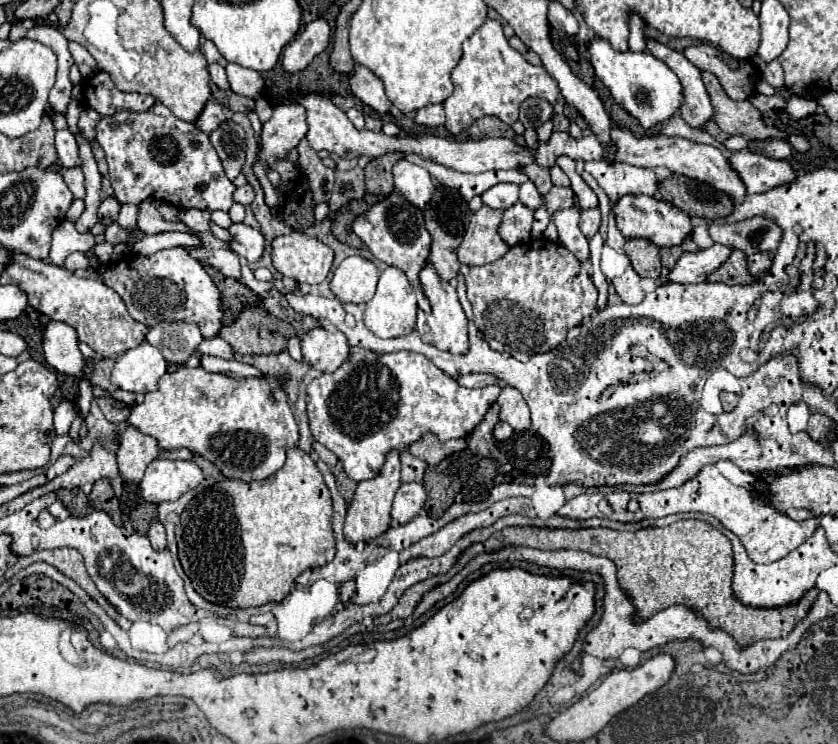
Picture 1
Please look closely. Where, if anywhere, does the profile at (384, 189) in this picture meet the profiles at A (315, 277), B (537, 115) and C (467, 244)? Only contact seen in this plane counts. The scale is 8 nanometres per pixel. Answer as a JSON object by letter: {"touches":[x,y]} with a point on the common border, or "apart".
{"A":"apart","B":"apart","C":"apart"}

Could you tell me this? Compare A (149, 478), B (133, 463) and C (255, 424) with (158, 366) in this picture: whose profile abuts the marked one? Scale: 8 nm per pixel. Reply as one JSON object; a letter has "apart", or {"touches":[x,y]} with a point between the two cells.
{"A":"apart","B":"apart","C":{"touches":[158,384]}}

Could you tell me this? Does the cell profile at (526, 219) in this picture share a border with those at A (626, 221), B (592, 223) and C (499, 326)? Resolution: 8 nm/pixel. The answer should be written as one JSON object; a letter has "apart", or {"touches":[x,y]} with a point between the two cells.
{"A":"apart","B":"apart","C":{"touches":[520,243]}}

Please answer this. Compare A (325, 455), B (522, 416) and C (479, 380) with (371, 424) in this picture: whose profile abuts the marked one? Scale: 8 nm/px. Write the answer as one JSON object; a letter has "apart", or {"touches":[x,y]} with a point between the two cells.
{"A":{"touches":[328,449]},"B":{"touches":[499,393]},"C":{"touches":[474,388]}}

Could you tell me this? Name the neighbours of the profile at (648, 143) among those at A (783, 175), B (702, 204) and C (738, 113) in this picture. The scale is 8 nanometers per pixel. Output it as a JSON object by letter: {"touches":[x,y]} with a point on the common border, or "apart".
{"A":{"touches":[737,173]},"B":{"touches":[705,183]},"C":"apart"}

